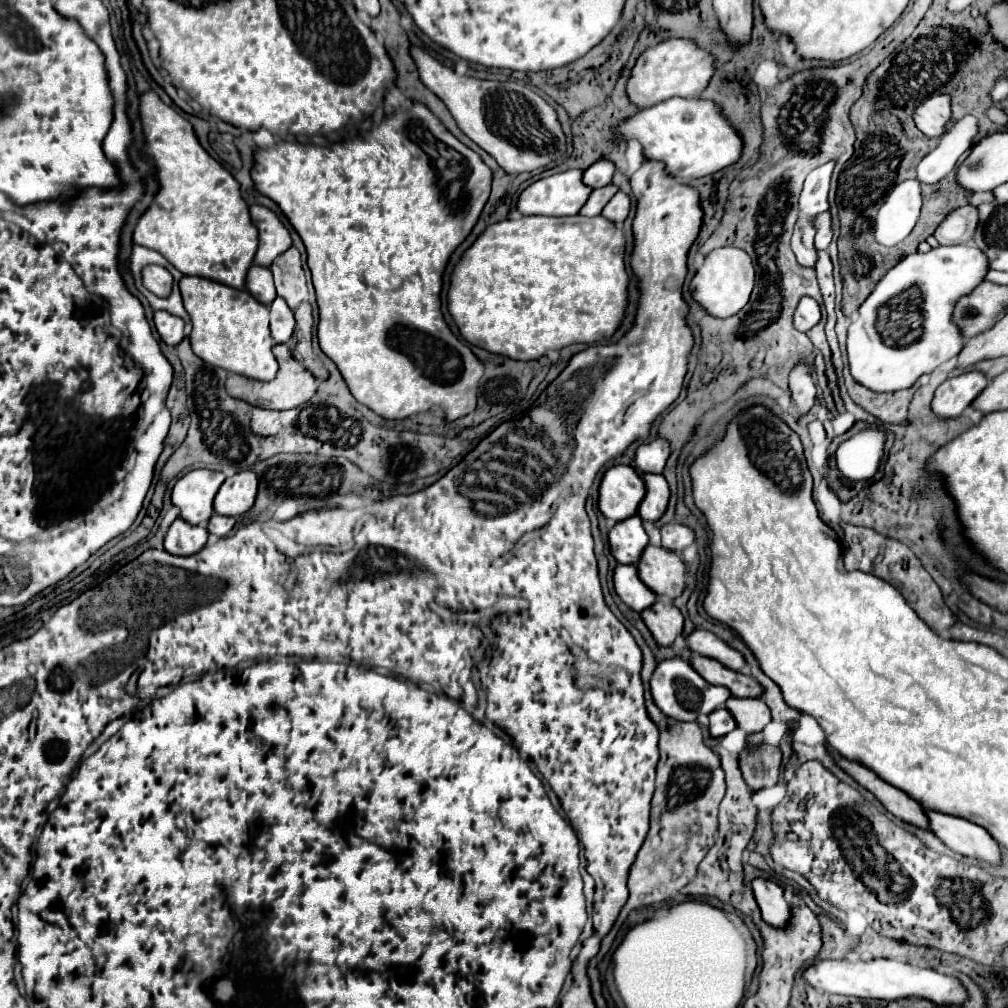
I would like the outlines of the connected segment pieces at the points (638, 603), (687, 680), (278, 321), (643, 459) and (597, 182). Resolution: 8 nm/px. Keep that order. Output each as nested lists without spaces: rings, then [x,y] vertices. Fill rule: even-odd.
[[[619,564],[615,568],[613,574],[613,582],[615,582],[615,592],[619,594],[619,598],[633,608],[635,612],[643,612],[645,608],[649,608],[651,604],[655,604],[657,594],[651,592],[651,588],[647,588],[637,574],[637,566],[629,564]]]
[[[671,658],[671,660],[659,662],[659,666],[655,668],[653,678],[651,678],[651,696],[663,714],[667,714],[675,720],[693,722],[693,720],[697,720],[699,714],[711,714],[713,710],[721,708],[725,704],[725,700],[731,696],[731,692],[723,686],[713,686],[713,684],[705,682],[691,668],[691,664],[687,660]]]
[[[277,298],[271,304],[271,336],[275,344],[285,344],[293,334],[293,310],[289,310],[287,302],[283,298]]]
[[[657,438],[649,444],[639,446],[635,456],[635,464],[641,474],[647,474],[647,472],[663,474],[667,460],[669,460],[669,444],[663,438]]]
[[[597,160],[595,164],[591,164],[591,168],[583,172],[583,182],[589,184],[591,188],[601,188],[611,182],[613,174],[615,174],[615,164],[611,160]]]

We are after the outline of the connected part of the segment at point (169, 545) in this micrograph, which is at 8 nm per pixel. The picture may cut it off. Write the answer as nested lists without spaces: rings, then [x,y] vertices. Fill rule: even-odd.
[[[177,518],[167,536],[165,536],[165,550],[175,556],[191,556],[197,554],[207,542],[207,530],[201,526],[191,526],[185,520]]]

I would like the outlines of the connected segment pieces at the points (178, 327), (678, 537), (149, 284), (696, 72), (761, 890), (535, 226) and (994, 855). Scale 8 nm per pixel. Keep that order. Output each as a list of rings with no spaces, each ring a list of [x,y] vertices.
[[[155,312],[155,328],[167,346],[177,346],[183,340],[183,320],[169,312]]]
[[[677,522],[665,524],[661,528],[661,536],[663,536],[663,546],[669,550],[675,550],[675,552],[681,552],[683,548],[687,548],[695,542],[693,530],[689,526],[677,524]]]
[[[147,266],[143,270],[143,284],[155,296],[169,296],[173,288],[173,276],[163,266]]]
[[[669,38],[659,42],[653,48],[647,48],[639,58],[627,82],[627,94],[633,104],[639,108],[647,108],[669,100],[673,96],[681,98],[699,98],[701,92],[707,88],[711,76],[715,74],[715,60],[709,52],[699,48],[695,40],[679,40]]]
[[[757,878],[751,882],[755,900],[761,908],[763,920],[775,928],[785,928],[791,924],[791,904],[783,896],[783,888],[771,880]]]
[[[523,216],[519,220],[503,220],[497,224],[491,224],[477,240],[475,244],[463,254],[461,262],[455,266],[451,276],[451,288],[447,294],[449,312],[461,332],[461,336],[479,348],[485,348],[495,354],[503,354],[513,360],[535,360],[547,354],[549,350],[561,350],[569,344],[595,344],[609,340],[621,326],[625,312],[627,312],[627,300],[629,300],[629,278],[625,272],[625,244],[627,238],[621,228],[617,228],[611,220],[605,220],[603,216],[587,218],[587,216],[563,216],[563,218],[551,218],[551,216]]]
[[[927,812],[933,834],[945,842],[953,852],[969,858],[983,860],[991,866],[999,864],[1001,846],[993,840],[993,836],[983,828],[969,820],[947,816],[939,812]]]

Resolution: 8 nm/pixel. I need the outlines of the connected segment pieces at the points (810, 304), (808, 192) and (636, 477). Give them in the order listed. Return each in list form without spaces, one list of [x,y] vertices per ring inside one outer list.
[[[801,298],[797,310],[795,310],[795,316],[793,316],[793,322],[795,322],[795,328],[801,330],[801,332],[807,332],[811,330],[817,322],[821,320],[821,310],[819,310],[819,304],[813,300],[813,298]]]
[[[827,162],[819,168],[815,168],[803,186],[801,198],[799,198],[799,210],[829,210],[829,182],[833,174],[835,162]]]
[[[613,466],[605,472],[599,488],[599,510],[605,518],[623,522],[637,514],[643,494],[645,484],[637,470],[631,466]]]

